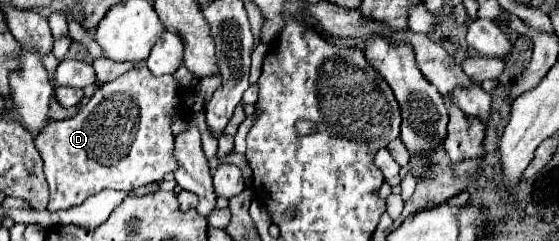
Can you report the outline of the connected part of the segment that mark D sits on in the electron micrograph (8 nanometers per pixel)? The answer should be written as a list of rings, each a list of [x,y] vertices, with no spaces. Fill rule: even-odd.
[[[145,65],[131,69],[117,77],[111,83],[105,83],[89,99],[89,103],[79,109],[79,113],[65,121],[51,121],[47,131],[35,137],[35,147],[45,163],[45,177],[49,183],[51,199],[49,211],[69,209],[81,205],[85,199],[97,195],[103,189],[121,189],[133,191],[147,183],[161,181],[165,173],[175,171],[175,159],[171,157],[173,133],[171,133],[171,115],[179,115],[183,97],[173,75],[155,77]]]

